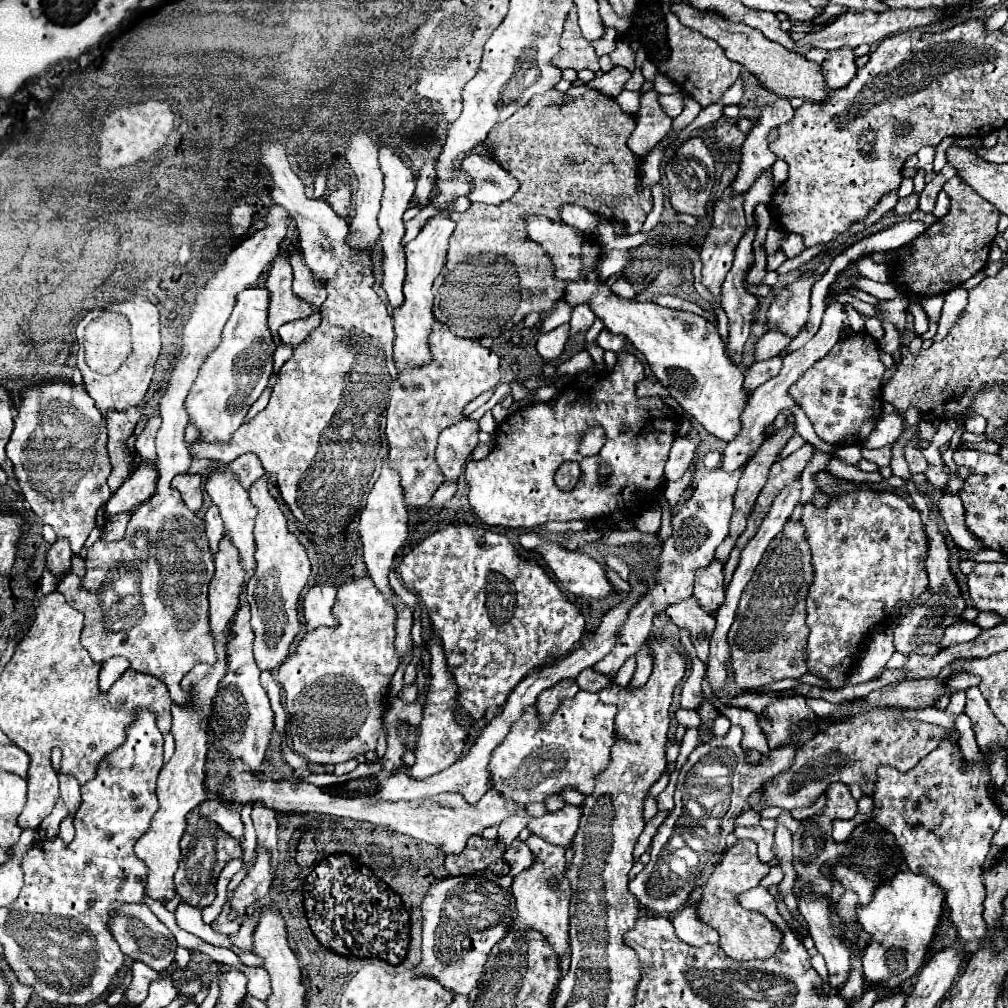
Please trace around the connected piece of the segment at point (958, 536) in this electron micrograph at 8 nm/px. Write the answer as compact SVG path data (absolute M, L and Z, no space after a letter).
M944 494L938 502L938 508L942 512L942 518L948 526L948 532L952 536L952 540L966 552L972 552L972 554L978 554L978 552L984 552L988 550L986 546L982 548L978 538L974 534L970 534L970 530L966 528L966 522L964 522L964 506L960 502L960 496L958 494Z

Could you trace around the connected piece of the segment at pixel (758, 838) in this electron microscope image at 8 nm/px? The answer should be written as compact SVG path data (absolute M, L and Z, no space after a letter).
M735 825L734 835L737 839L747 838L754 840L758 846L758 857L761 862L768 863L775 858L773 849L774 831L766 830L760 825Z

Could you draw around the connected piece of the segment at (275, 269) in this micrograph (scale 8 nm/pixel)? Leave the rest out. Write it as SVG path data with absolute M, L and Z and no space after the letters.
M278 256L272 262L272 270L266 280L266 288L270 292L270 306L268 306L268 328L272 330L272 338L276 344L280 344L278 328L286 322L292 322L296 318L306 318L312 314L312 306L292 292L292 266L288 258Z

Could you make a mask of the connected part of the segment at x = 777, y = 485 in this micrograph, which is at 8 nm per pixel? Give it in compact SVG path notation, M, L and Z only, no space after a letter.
M806 442L800 450L792 452L788 458L778 460L778 462L772 466L770 478L768 478L766 486L762 488L762 492L760 492L760 496L758 496L758 500L756 500L756 506L754 506L754 510L752 510L752 514L748 516L748 526L746 526L744 534L738 538L738 542L736 542L734 550L730 552L730 558L728 558L726 566L724 566L724 584L726 584L726 586L728 586L728 582L732 580L732 574L734 574L736 566L738 566L740 550L742 550L742 548L746 546L746 542L756 534L762 518L768 514L768 510L770 510L770 506L772 506L772 500L776 498L776 494L778 494L788 482L792 482L794 476L798 476L798 474L806 468L806 464L808 464L808 460L812 458L812 454L814 454L814 446L812 446L810 442Z

